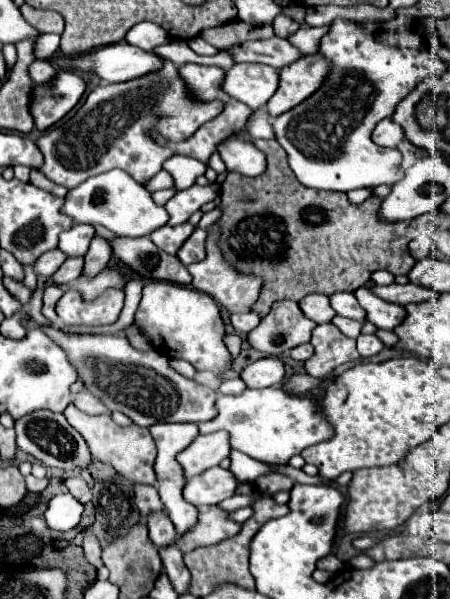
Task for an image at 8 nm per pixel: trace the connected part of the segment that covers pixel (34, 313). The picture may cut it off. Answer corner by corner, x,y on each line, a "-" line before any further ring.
37,289
33,299
29,301
31,303
31,319
37,321
37,327
41,325
47,325
47,319
41,315
41,295
43,295
43,289

